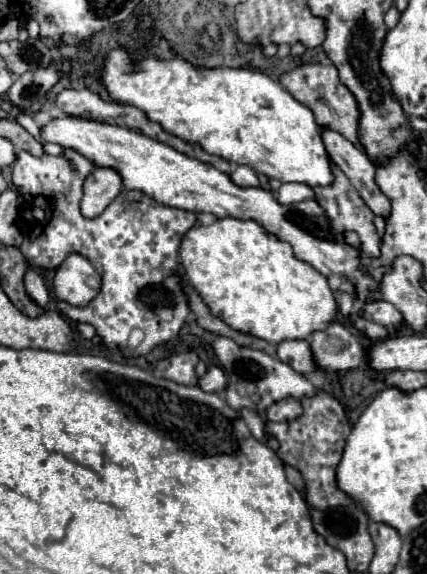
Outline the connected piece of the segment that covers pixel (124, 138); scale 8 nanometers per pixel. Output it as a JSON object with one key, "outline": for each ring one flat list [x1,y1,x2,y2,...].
{"outline":[[65,116,53,118,41,126,43,142,55,142,63,148,71,148,91,160,97,168,113,168,123,182,125,190,139,190,149,198,155,198,159,204,181,208,189,212,209,212,217,218,239,218,239,220,255,220,269,234,279,240,291,244,295,256,307,264,311,264,323,276,343,274,347,276,355,288,357,298,361,302,379,300,379,284,363,270,359,250,345,244,339,232,333,232,331,224,325,218,309,218,295,210,293,206,283,206,275,200,273,192,265,188,241,188,235,186,229,174,219,172,209,164,201,164,175,148,161,144,145,134,133,132,125,126]]}

